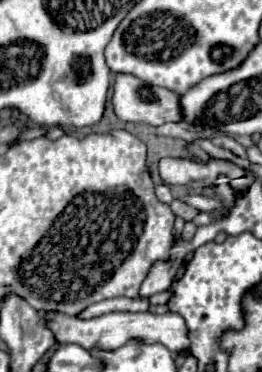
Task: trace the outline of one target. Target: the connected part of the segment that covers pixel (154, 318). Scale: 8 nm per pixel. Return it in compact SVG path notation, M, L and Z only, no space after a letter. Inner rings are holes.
M54 312L52 316L48 316L48 326L54 332L56 340L62 344L78 344L86 350L90 348L118 348L122 344L126 344L128 340L140 340L140 342L148 342L148 344L164 344L170 352L178 354L190 348L190 336L186 322L180 314L174 312L166 312L166 314L130 314L130 312L110 312L92 320L80 320L76 316L68 316L64 312ZM188 338L188 344L186 344Z

